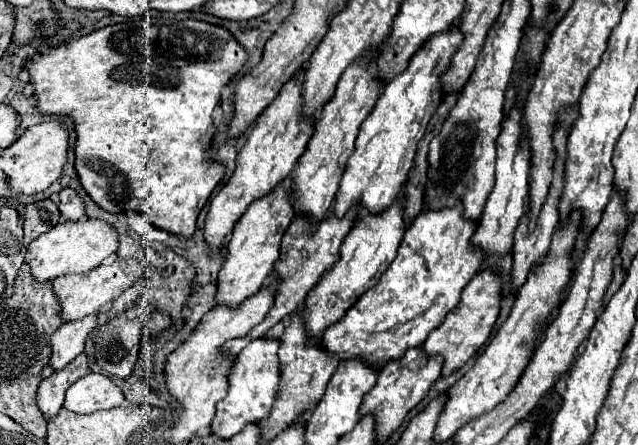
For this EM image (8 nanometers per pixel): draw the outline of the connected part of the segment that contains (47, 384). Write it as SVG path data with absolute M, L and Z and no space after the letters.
M79 354L63 370L53 372L49 378L45 378L39 384L39 390L37 390L37 408L43 414L43 418L49 420L49 418L53 418L61 410L67 386L71 386L77 378L81 378L87 372L89 372L87 356Z

